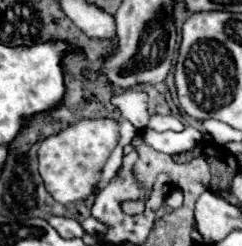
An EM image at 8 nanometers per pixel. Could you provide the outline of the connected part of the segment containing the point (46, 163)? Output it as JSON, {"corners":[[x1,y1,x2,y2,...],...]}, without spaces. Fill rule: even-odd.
{"corners":[[80,120,56,136,42,140,38,150,40,174,44,178,46,190,60,204,70,204,86,198,92,186,100,180,102,168,118,142,118,122,114,120]]}

